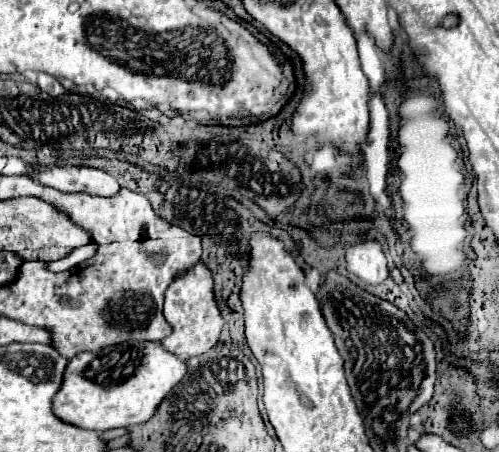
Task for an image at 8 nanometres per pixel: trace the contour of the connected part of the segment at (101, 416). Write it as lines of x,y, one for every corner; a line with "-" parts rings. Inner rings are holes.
131,340
123,348
81,352
67,364
63,390
55,396
55,412
65,422
89,430
127,428
155,416
159,404
185,378
187,362
157,342

